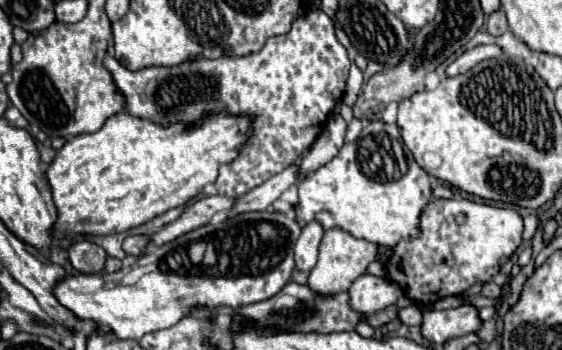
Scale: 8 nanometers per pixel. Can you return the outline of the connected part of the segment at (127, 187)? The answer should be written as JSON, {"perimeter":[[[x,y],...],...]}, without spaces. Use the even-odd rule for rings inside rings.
{"perimeter":[[[122,111],[110,117],[104,127],[96,133],[76,135],[64,143],[60,151],[56,151],[54,159],[46,169],[46,179],[52,191],[52,201],[58,209],[58,219],[52,227],[52,237],[66,235],[110,235],[122,233],[132,227],[138,227],[156,215],[186,205],[194,199],[204,185],[214,183],[218,177],[218,167],[222,163],[230,163],[236,159],[238,149],[246,143],[250,129],[250,119],[246,115],[234,117],[228,113],[218,113],[212,117],[204,117],[196,123],[196,127],[186,125],[170,125],[160,127],[152,121],[132,117]]]}

